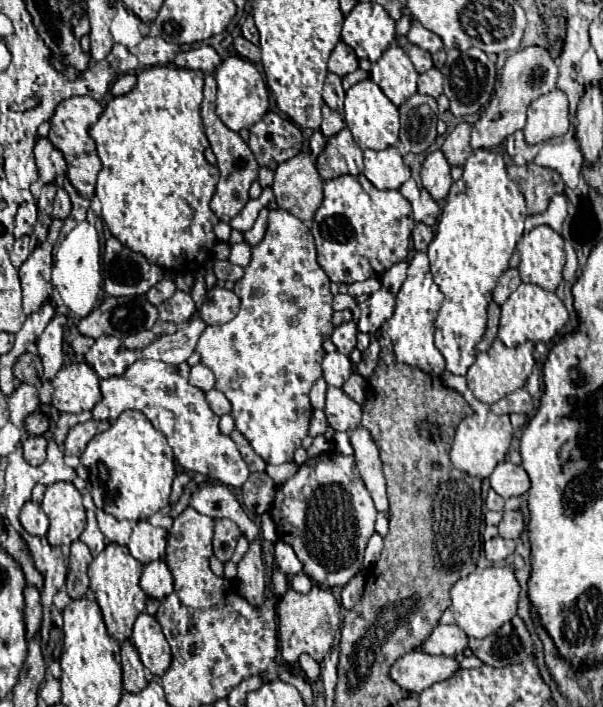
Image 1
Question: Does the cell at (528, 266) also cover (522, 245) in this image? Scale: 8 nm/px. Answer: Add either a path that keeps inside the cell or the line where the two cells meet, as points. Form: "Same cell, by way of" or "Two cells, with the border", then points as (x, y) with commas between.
Same cell, by way of (525, 256)

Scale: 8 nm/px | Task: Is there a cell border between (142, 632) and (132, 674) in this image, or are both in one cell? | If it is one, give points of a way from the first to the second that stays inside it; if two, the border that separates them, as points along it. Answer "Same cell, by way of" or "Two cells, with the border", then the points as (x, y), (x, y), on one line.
Two cells, with the border (130, 639), (131, 644), (139, 653), (141, 662), (143, 662), (145, 668), (151, 674), (154, 674), (156, 679)

